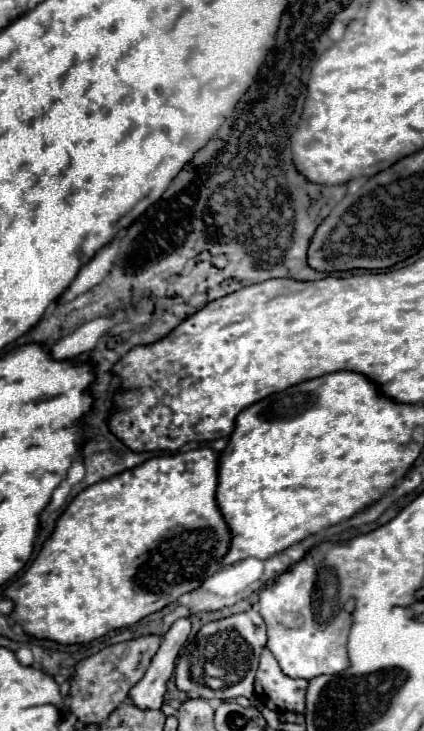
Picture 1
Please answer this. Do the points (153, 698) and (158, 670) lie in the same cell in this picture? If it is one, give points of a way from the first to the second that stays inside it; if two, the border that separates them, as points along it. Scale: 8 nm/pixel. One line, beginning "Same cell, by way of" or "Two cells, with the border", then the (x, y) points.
Same cell, by way of (158, 684)

